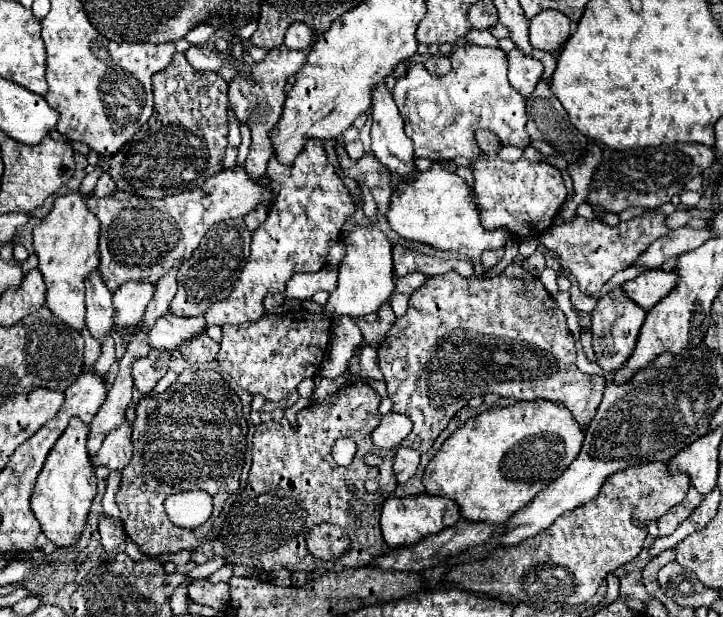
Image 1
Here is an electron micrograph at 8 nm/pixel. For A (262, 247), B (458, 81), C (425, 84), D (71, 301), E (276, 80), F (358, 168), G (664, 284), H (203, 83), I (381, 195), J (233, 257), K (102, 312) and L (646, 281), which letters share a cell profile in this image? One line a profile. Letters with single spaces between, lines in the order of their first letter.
A
B C
D
E
F I
G L
H
J
K

